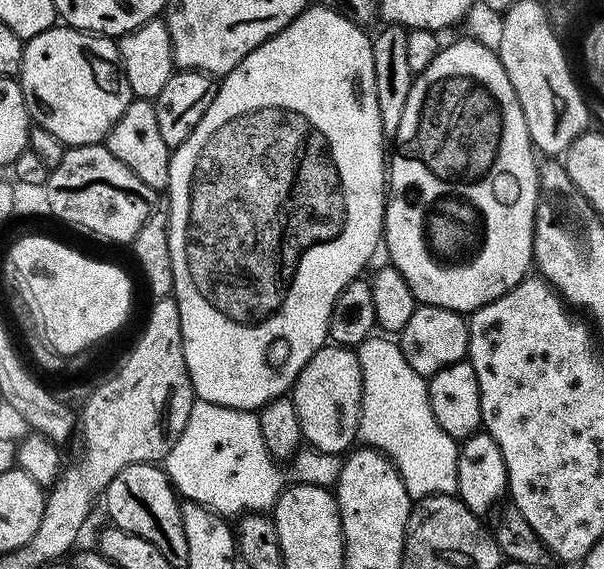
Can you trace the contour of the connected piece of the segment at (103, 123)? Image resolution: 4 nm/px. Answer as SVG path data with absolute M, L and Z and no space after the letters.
M65 25L52 26L44 33L36 33L36 37L25 40L20 82L31 120L52 133L66 147L102 143L112 125L120 121L132 98L128 77L122 71L117 42L105 35L92 35L89 31L78 31Z

